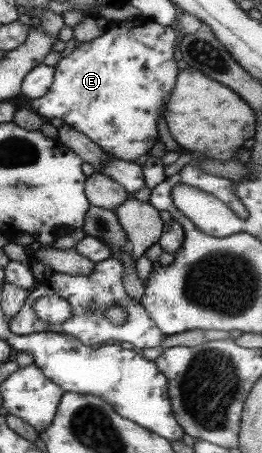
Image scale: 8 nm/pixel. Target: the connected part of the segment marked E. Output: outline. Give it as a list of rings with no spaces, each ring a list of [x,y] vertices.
[[[144,17],[133,20],[112,21],[107,30],[94,39],[82,42],[72,52],[61,57],[53,67],[53,78],[48,91],[30,99],[30,109],[44,120],[57,117],[63,124],[76,129],[112,158],[140,162],[142,155],[158,141],[156,121],[164,113],[178,63],[172,58],[172,45],[176,43],[174,26],[164,27]]]

